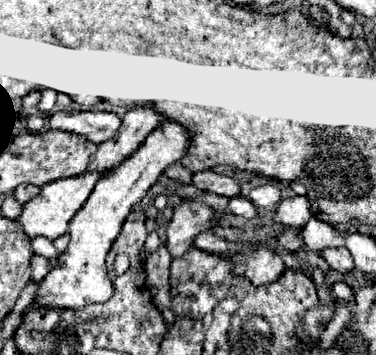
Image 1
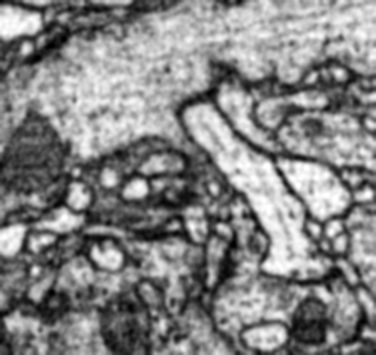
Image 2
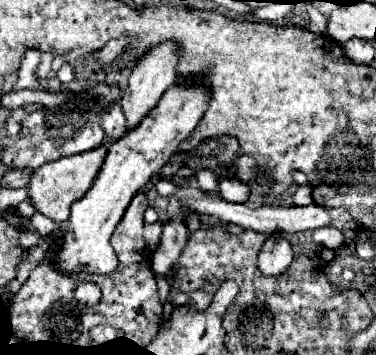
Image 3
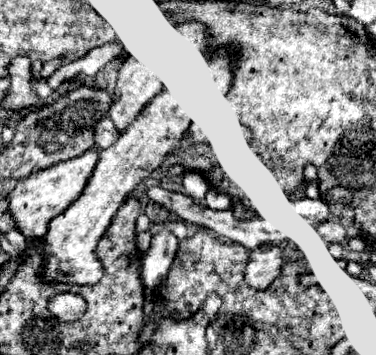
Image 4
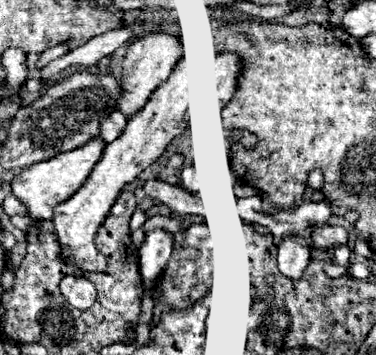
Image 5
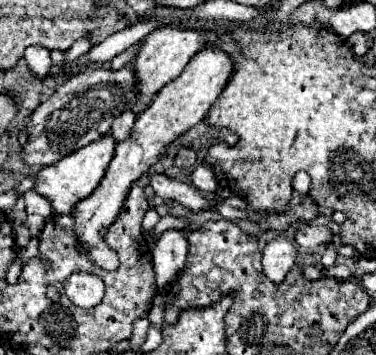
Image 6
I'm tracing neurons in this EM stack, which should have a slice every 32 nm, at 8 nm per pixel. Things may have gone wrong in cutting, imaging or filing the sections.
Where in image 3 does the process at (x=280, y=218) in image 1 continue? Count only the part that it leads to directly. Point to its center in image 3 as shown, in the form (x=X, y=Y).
(x=303, y=194)

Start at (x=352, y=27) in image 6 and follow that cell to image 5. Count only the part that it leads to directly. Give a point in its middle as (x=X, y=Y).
(x=374, y=18)

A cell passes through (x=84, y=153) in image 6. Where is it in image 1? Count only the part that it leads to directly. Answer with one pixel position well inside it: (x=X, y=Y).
(x=48, y=214)

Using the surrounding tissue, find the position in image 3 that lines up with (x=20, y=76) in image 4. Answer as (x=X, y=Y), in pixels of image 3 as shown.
(x=31, y=68)

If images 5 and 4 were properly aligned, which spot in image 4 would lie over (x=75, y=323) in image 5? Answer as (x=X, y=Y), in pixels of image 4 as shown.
(x=59, y=337)

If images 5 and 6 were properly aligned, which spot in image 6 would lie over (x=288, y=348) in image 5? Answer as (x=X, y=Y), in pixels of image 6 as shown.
(x=266, y=350)

